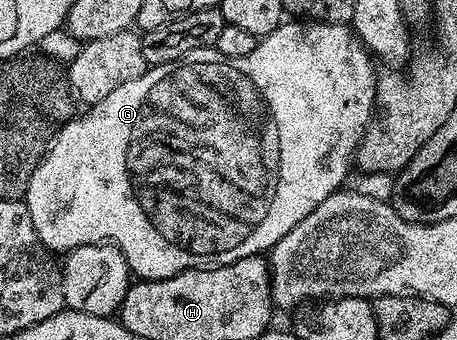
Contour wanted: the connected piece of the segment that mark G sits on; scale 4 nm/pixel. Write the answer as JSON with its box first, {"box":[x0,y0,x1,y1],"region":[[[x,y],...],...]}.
{"box":[23,22,378,280],"region":[[[283,22],[271,34],[260,37],[255,50],[244,58],[227,58],[227,54],[219,54],[216,47],[210,46],[191,50],[187,55],[166,64],[146,67],[142,76],[131,78],[131,82],[123,82],[123,86],[115,86],[107,98],[85,110],[82,116],[74,115],[60,125],[37,169],[31,174],[23,197],[34,228],[49,251],[67,254],[79,246],[108,242],[120,248],[134,277],[162,280],[188,268],[230,264],[239,258],[268,253],[291,229],[299,226],[299,222],[303,222],[303,218],[307,218],[307,214],[311,214],[319,202],[338,191],[351,171],[357,147],[377,103],[378,73],[373,72],[375,60],[349,24],[293,23],[297,24]]]}

